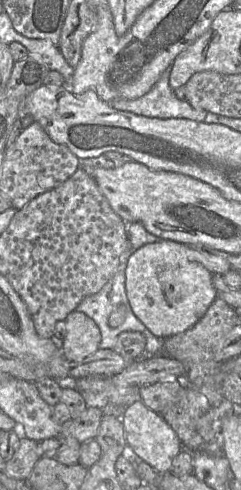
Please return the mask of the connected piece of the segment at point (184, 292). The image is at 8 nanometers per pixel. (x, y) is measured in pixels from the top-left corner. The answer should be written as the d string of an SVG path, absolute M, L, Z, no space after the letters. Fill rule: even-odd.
M166 239L132 252L126 267L126 293L136 317L159 338L194 326L218 297L213 274L196 259L190 246Z

